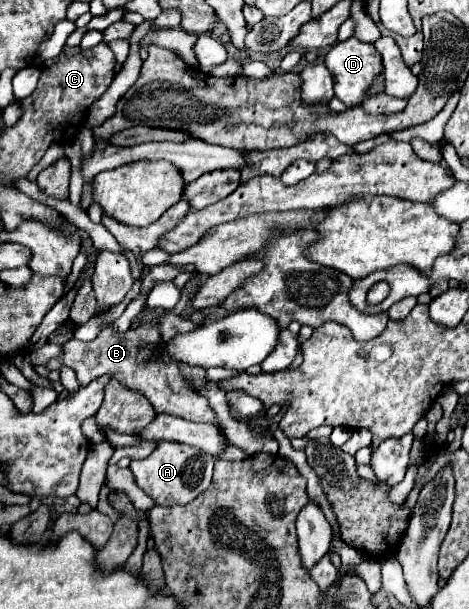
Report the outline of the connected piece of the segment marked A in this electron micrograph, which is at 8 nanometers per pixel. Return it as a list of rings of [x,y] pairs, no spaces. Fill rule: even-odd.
[[[161,441],[147,459],[131,461],[129,469],[133,471],[137,487],[143,489],[151,499],[155,499],[157,505],[173,507],[173,505],[187,505],[195,497],[199,497],[203,491],[209,489],[211,475],[213,475],[213,463],[215,463],[215,457],[195,447],[183,445],[183,443]]]

